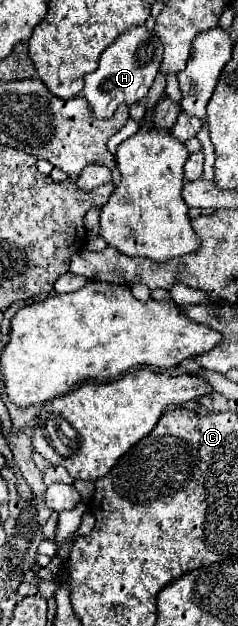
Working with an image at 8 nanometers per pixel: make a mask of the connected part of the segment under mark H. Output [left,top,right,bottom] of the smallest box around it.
[82,25,162,119]

